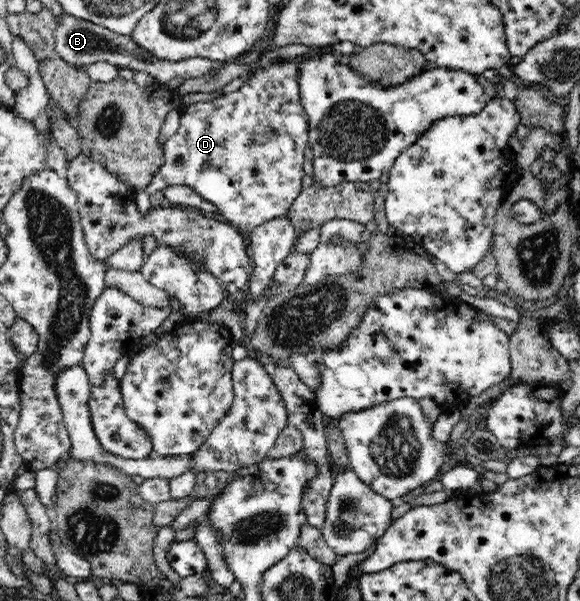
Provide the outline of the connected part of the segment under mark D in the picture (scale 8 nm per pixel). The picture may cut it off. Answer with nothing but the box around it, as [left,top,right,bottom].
[145,58,309,235]

